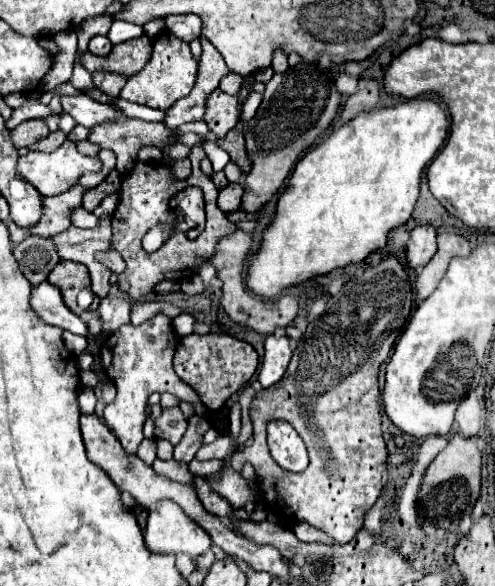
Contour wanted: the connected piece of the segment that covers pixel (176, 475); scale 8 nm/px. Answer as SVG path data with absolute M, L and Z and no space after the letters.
M174 458L172 460L154 460L152 468L160 476L166 476L166 478L170 478L174 482L180 482L180 484L194 486L194 474L188 470L186 462L178 462Z

